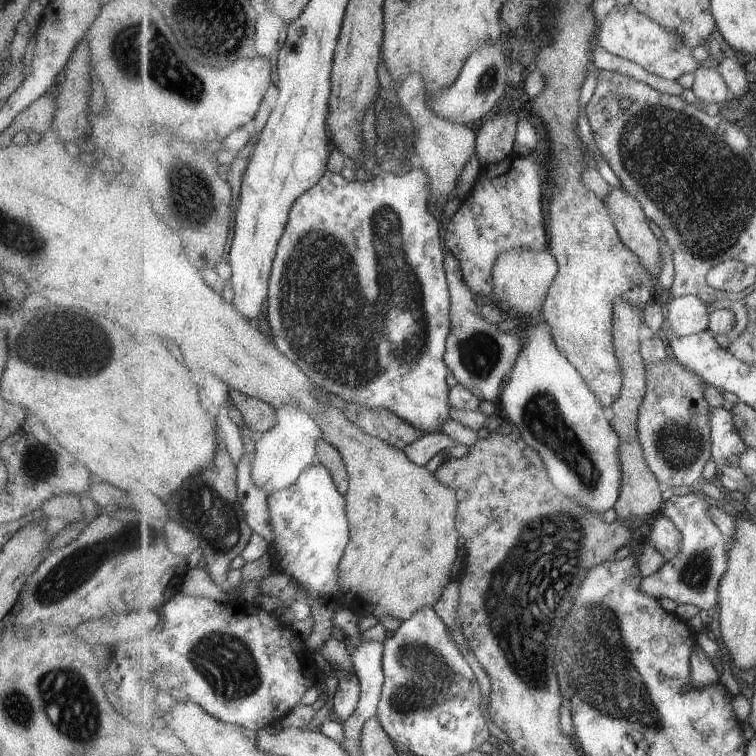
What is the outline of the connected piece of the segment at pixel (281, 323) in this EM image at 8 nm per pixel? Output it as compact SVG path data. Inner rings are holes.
M422 168L413 169L407 174L391 171L380 172L371 181L347 180L345 176L328 170L322 180L303 193L291 207L290 219L285 234L279 241L272 265L268 292L269 322L275 334L273 338L275 346L283 350L282 353L287 354L287 358L291 358L317 387L327 393L340 396L348 403L395 411L395 414L408 420L426 434L442 432L443 425L451 419L452 407L450 404L451 386L447 385L450 368L445 360L446 342L452 327L452 300L444 265L447 250L445 250L444 240L441 239L441 224L429 210L431 192L430 176Z

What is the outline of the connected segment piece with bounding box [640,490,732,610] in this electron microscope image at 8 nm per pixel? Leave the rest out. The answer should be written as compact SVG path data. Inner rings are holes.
M696 490L686 495L672 495L663 504L662 513L669 517L683 533L680 551L650 576L645 576L641 590L655 598L674 600L677 605L694 604L700 609L711 609L719 603L720 582L727 572L731 539L719 528L708 513L709 502L701 500Z

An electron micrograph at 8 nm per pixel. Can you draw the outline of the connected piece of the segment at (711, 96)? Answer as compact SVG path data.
M717 66L713 68L699 67L695 72L695 81L691 89L700 103L721 105L729 98L733 98L730 88Z

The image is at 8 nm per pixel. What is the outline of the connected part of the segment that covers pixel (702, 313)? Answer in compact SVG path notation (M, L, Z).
M674 296L668 304L665 328L671 335L687 336L707 331L710 314L700 296Z

